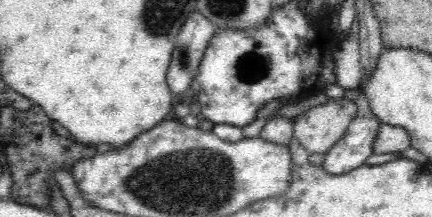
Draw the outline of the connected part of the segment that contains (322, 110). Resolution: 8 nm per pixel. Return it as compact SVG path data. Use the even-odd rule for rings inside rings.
M330 98L301 114L293 123L294 136L311 154L327 154L347 134L350 122L357 118L357 104L349 98Z

